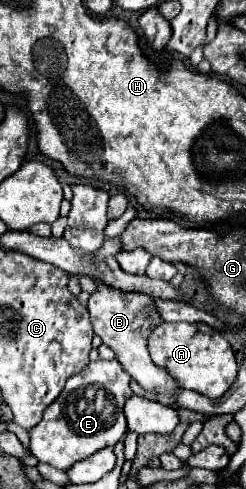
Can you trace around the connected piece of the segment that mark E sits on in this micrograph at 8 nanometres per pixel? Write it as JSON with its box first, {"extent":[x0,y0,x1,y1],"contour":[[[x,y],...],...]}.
{"extent":[30,359,132,471],"contour":[[[116,359],[92,361],[82,373],[68,379],[60,397],[44,411],[42,421],[30,429],[30,453],[60,471],[68,471],[74,463],[92,453],[114,447],[128,431],[124,421],[124,403],[132,397],[132,377],[124,373]]]}

